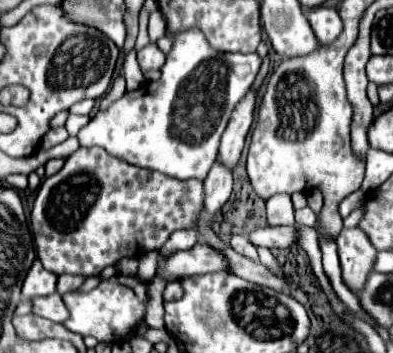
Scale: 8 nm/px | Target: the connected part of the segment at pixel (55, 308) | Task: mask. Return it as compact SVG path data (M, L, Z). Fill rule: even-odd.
M52 294L52 296L44 296L44 298L32 298L34 304L34 314L44 316L52 322L64 322L64 318L68 318L68 308L64 306L60 294Z

